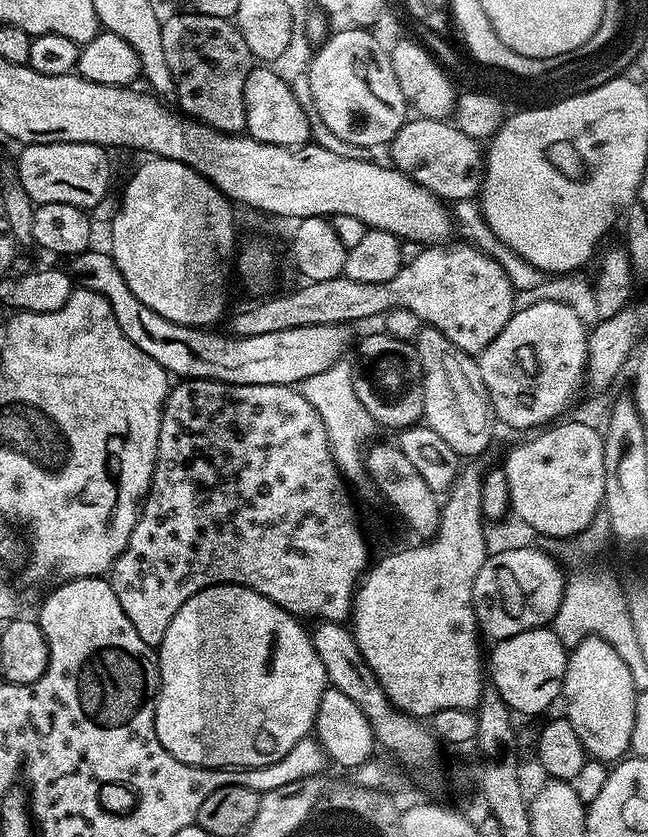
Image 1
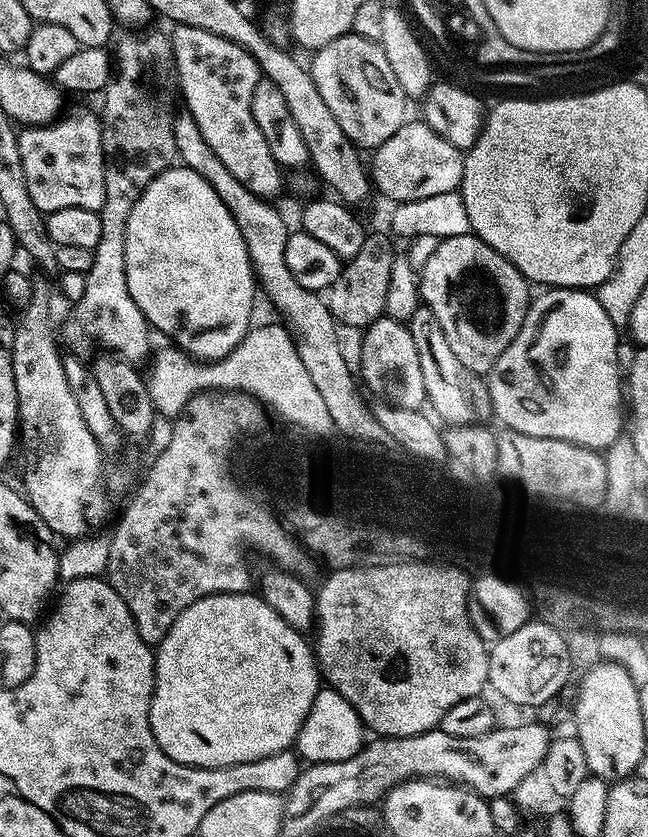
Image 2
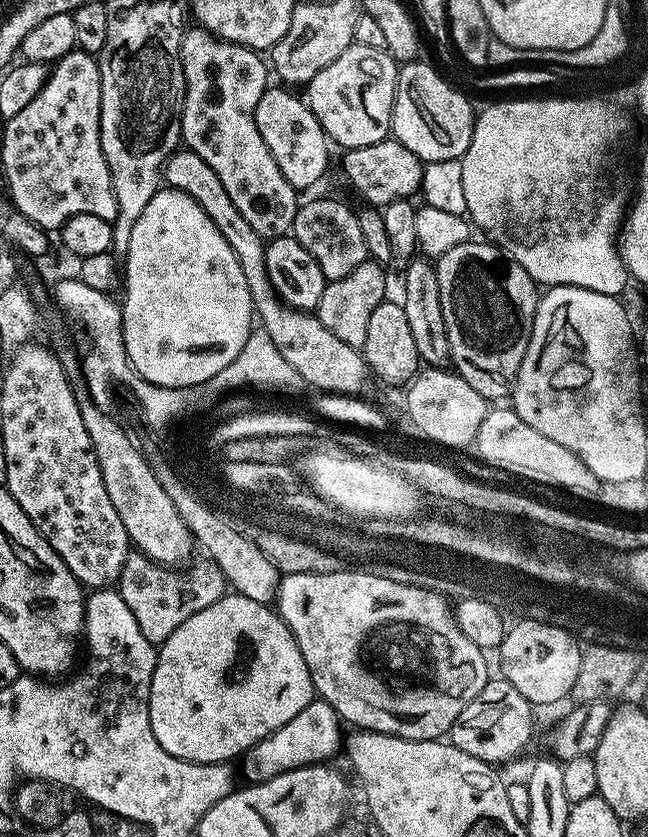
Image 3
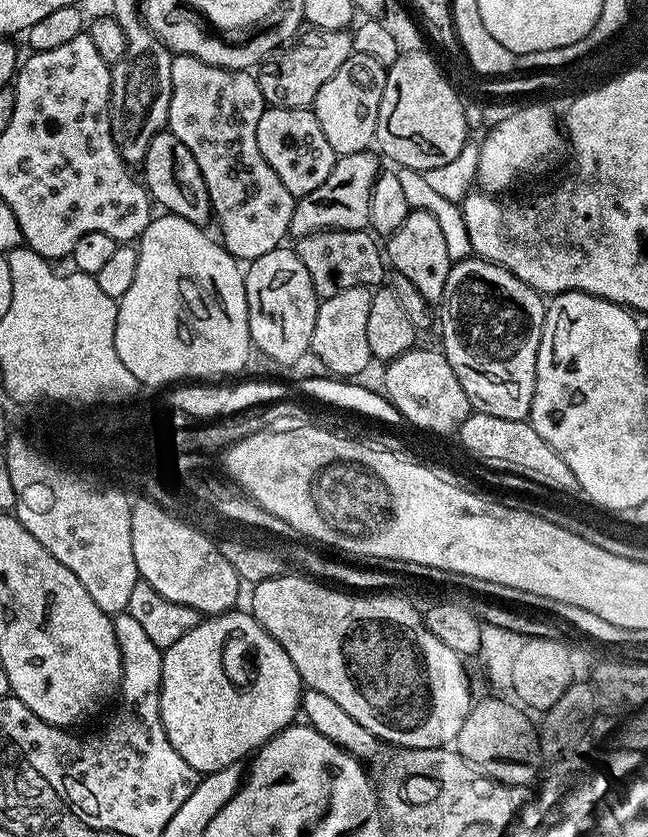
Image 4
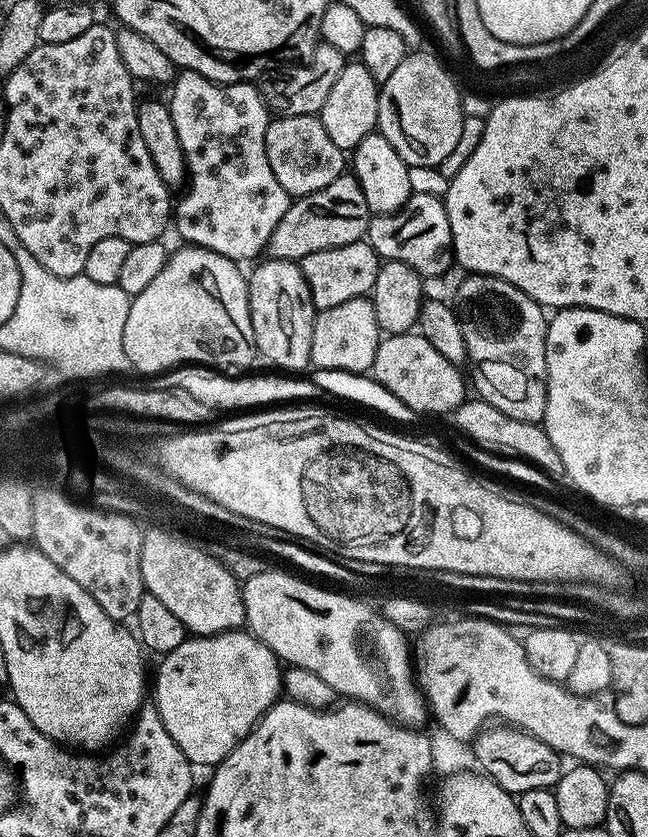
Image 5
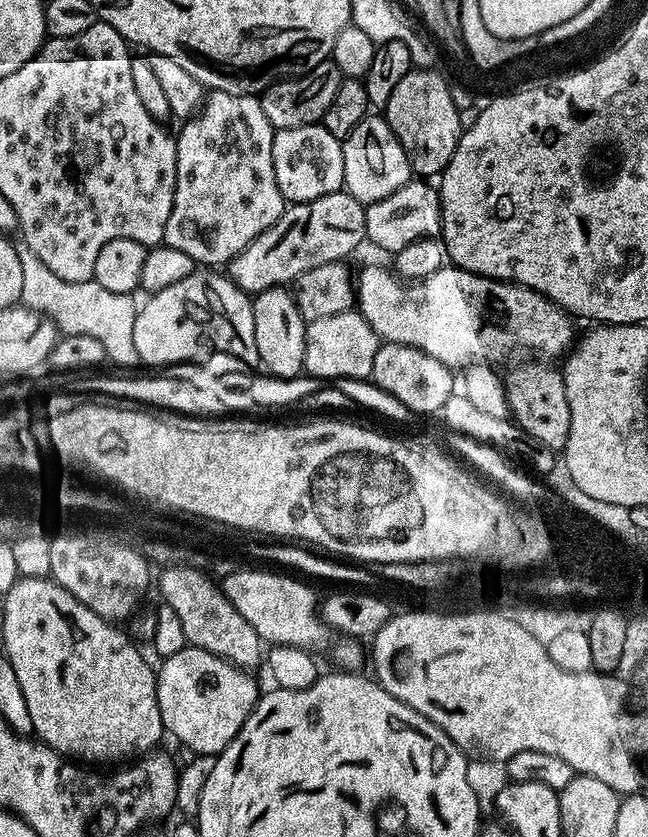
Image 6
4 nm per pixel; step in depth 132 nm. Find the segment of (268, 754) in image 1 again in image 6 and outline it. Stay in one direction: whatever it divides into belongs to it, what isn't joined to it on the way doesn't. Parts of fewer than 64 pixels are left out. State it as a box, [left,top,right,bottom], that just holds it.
[156,646,262,757]

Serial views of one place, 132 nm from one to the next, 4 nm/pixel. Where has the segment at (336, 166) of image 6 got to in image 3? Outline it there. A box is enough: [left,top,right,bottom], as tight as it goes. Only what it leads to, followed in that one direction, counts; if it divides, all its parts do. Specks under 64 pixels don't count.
[256,86,330,190]

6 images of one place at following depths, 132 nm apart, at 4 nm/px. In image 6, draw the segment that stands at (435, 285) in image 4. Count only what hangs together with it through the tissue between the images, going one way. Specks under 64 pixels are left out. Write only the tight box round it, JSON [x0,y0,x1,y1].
[365,178,441,254]

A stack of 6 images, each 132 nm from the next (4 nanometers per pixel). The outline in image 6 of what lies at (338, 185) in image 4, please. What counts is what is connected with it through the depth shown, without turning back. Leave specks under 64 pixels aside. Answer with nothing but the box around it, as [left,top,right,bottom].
[226,190,368,294]

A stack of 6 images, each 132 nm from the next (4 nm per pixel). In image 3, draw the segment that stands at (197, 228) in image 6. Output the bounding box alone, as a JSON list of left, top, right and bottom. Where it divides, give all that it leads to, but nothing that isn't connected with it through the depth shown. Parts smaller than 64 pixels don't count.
[180,26,298,238]

